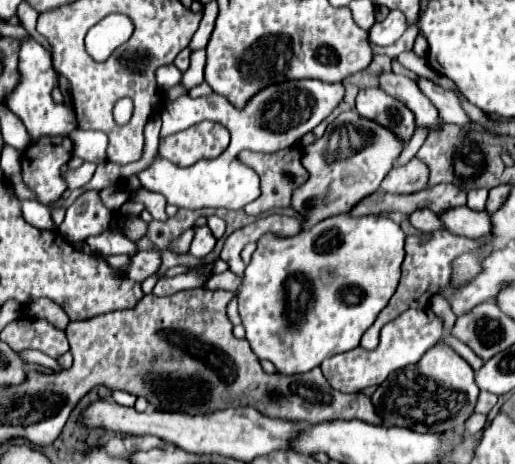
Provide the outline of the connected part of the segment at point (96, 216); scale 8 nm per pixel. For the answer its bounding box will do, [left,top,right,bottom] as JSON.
[58,190,112,244]

